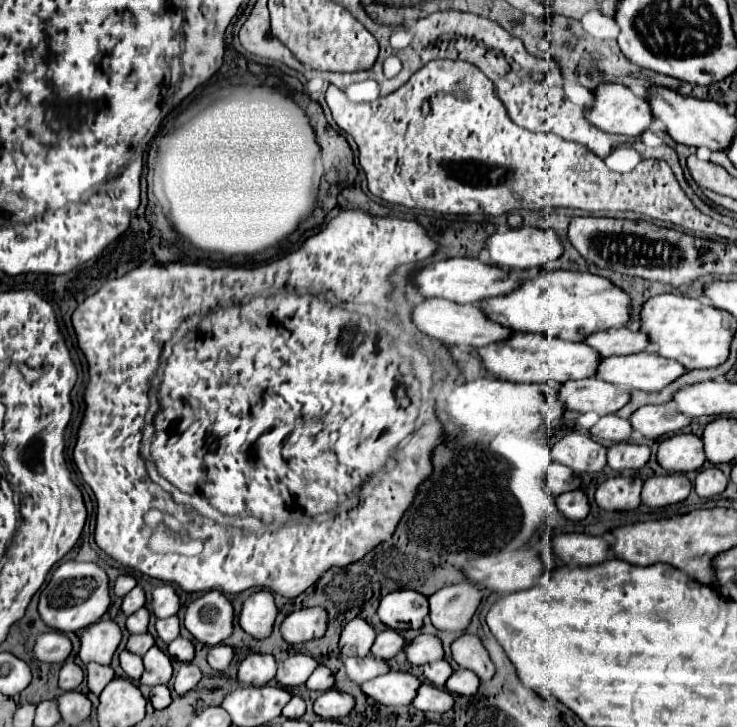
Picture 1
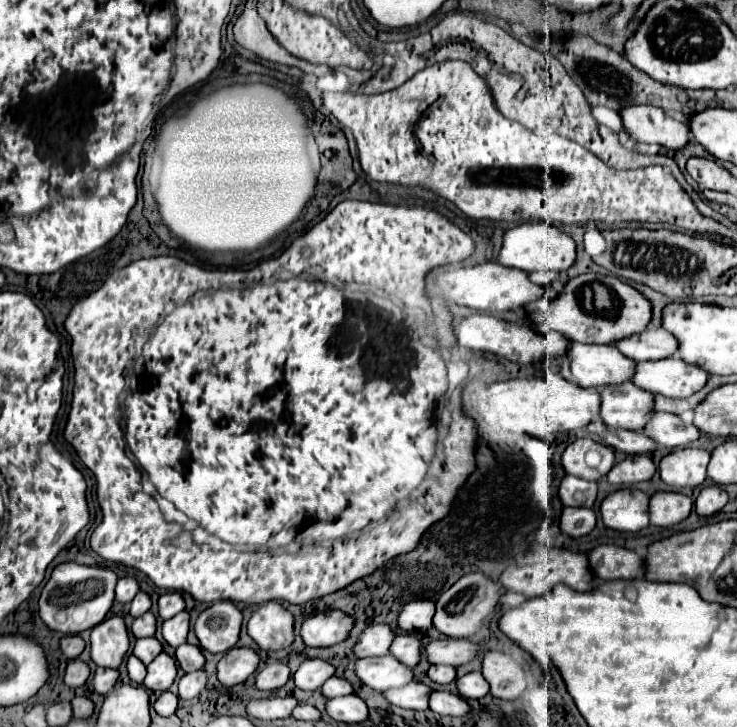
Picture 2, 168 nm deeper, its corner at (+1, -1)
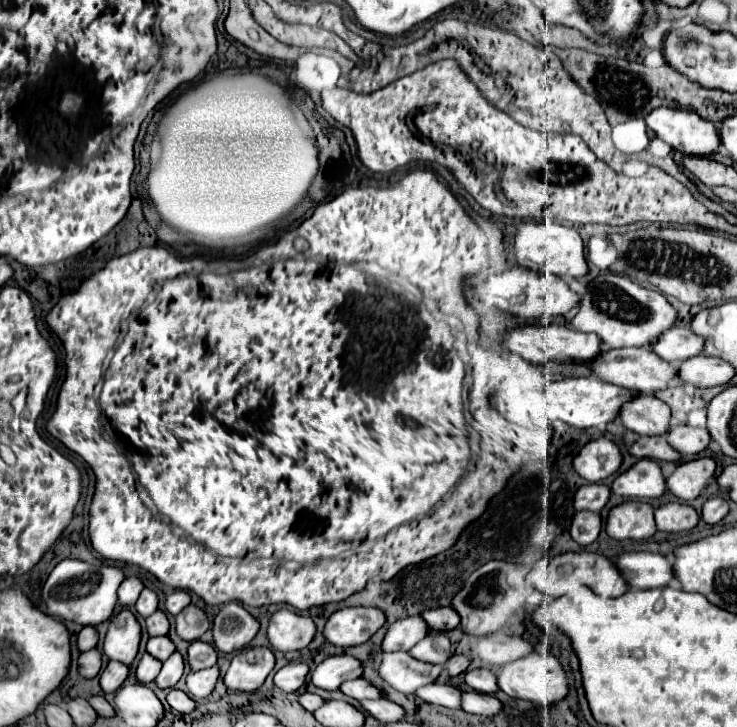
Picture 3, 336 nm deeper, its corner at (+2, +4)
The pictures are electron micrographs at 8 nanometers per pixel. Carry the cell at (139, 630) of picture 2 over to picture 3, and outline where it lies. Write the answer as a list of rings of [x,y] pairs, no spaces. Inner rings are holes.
[[[156,610],[148,618],[144,618],[144,626],[146,626],[146,632],[150,636],[166,636],[168,628],[170,628],[170,622],[168,622],[168,618],[166,618],[164,612]]]

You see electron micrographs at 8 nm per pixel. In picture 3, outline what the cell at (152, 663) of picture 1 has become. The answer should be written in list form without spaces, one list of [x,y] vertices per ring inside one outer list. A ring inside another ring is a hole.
[[[174,652],[168,660],[162,662],[162,670],[154,682],[158,688],[174,688],[174,684],[180,680],[182,672],[184,672],[184,658],[178,652]]]

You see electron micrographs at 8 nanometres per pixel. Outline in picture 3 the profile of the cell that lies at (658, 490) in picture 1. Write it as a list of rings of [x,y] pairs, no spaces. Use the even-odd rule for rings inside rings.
[[[668,502],[656,508],[656,526],[662,532],[684,532],[698,524],[698,512],[682,502]]]

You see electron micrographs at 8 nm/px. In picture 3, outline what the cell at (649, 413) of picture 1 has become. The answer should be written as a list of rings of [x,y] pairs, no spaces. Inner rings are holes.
[[[678,424],[678,426],[670,426],[668,428],[668,444],[676,450],[680,450],[682,456],[698,456],[702,450],[708,448],[710,444],[710,434],[706,428],[694,428],[688,424]]]

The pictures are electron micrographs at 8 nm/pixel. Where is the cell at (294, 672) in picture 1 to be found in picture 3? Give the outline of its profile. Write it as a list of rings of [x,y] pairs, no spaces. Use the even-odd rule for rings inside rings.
[[[328,656],[316,668],[310,670],[308,680],[322,690],[338,690],[340,682],[360,678],[360,662],[352,656]]]

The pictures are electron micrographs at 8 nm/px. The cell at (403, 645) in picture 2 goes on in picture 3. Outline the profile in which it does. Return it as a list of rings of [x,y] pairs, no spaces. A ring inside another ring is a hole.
[[[430,632],[418,644],[414,644],[408,654],[420,662],[444,664],[450,658],[450,640],[442,632]]]

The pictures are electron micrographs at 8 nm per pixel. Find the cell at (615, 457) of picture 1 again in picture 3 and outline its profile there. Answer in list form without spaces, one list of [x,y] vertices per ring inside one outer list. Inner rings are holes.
[[[642,458],[612,482],[612,492],[632,500],[652,500],[662,496],[666,484],[658,462]]]

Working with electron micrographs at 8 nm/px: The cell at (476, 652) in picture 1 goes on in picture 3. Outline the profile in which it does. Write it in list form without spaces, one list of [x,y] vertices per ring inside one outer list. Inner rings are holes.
[[[532,652],[520,660],[500,666],[496,672],[496,678],[498,678],[498,688],[504,694],[508,694],[512,698],[520,698],[520,700],[530,700],[536,704],[546,704],[546,706],[562,700],[568,692],[568,680],[562,670],[562,664],[552,654]]]

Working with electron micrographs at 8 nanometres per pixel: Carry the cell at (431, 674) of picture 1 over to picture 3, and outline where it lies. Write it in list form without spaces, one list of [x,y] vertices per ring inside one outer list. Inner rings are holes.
[[[452,656],[446,662],[446,674],[448,676],[458,676],[458,674],[462,674],[468,668],[468,664],[470,664],[470,660],[466,656]]]

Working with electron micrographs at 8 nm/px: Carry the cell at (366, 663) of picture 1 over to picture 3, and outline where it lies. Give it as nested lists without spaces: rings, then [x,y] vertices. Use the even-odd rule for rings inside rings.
[[[408,652],[382,654],[380,666],[378,666],[380,678],[404,694],[410,694],[420,686],[432,684],[442,670],[444,666],[420,662],[412,658]]]

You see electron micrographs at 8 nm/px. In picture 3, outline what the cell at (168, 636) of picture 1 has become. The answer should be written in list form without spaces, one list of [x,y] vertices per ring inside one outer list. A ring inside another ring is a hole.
[[[190,604],[186,606],[180,614],[174,616],[174,624],[176,624],[176,634],[186,640],[186,642],[194,642],[198,640],[206,630],[210,630],[210,620],[206,618],[204,610],[200,610],[198,606]]]

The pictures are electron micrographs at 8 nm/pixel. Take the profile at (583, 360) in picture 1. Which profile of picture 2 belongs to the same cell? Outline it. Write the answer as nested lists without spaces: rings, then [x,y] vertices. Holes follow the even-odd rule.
[[[571,343],[569,351],[555,359],[555,363],[559,363],[561,367],[561,375],[571,381],[577,383],[579,387],[605,387],[605,385],[619,385],[625,381],[631,381],[633,371],[635,371],[635,361],[621,355],[621,351],[617,351],[617,347],[613,345],[585,345],[585,343]]]

